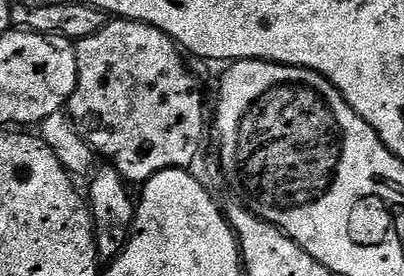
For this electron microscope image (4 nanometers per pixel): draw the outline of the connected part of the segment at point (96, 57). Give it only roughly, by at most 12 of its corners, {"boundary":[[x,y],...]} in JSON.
{"boundary":[[154,27],[75,42],[66,112],[125,182],[188,169],[204,97]]}

